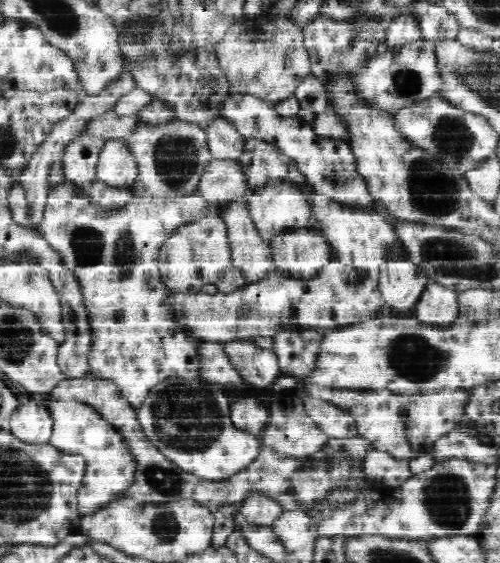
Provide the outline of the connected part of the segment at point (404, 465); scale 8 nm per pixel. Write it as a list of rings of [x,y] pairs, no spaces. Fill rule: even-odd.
[[[373,450],[368,454],[367,460],[364,462],[363,474],[367,480],[379,482],[379,484],[387,484],[389,490],[401,487],[407,478],[411,477],[409,473],[409,459],[399,460],[385,452],[377,452]]]

